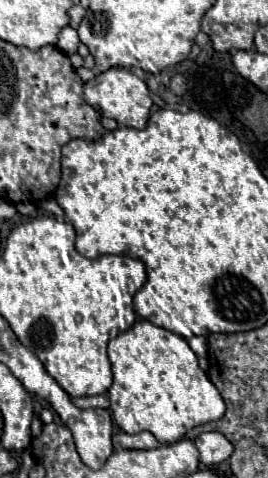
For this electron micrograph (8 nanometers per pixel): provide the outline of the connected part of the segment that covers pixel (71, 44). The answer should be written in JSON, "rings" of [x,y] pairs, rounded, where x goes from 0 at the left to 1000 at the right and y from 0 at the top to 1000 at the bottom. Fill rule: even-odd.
{"rings":[[[243,56],[243,61],[220,69],[213,98],[220,98],[235,111],[250,111],[250,115],[287,111],[287,98],[295,98],[295,77],[287,77],[287,65],[280,65],[272,56]]]}

